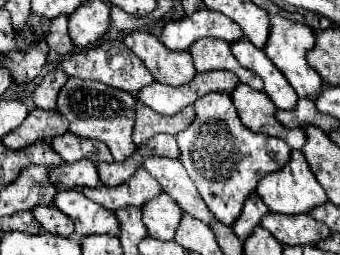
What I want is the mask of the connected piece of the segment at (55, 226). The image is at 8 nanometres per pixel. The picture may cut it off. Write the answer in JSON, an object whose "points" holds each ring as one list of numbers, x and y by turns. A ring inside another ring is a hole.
{"points":[[36,206,32,214,46,232,58,236,70,236,74,232,74,222,70,222,70,218,66,218,66,214,62,214,56,206]]}

